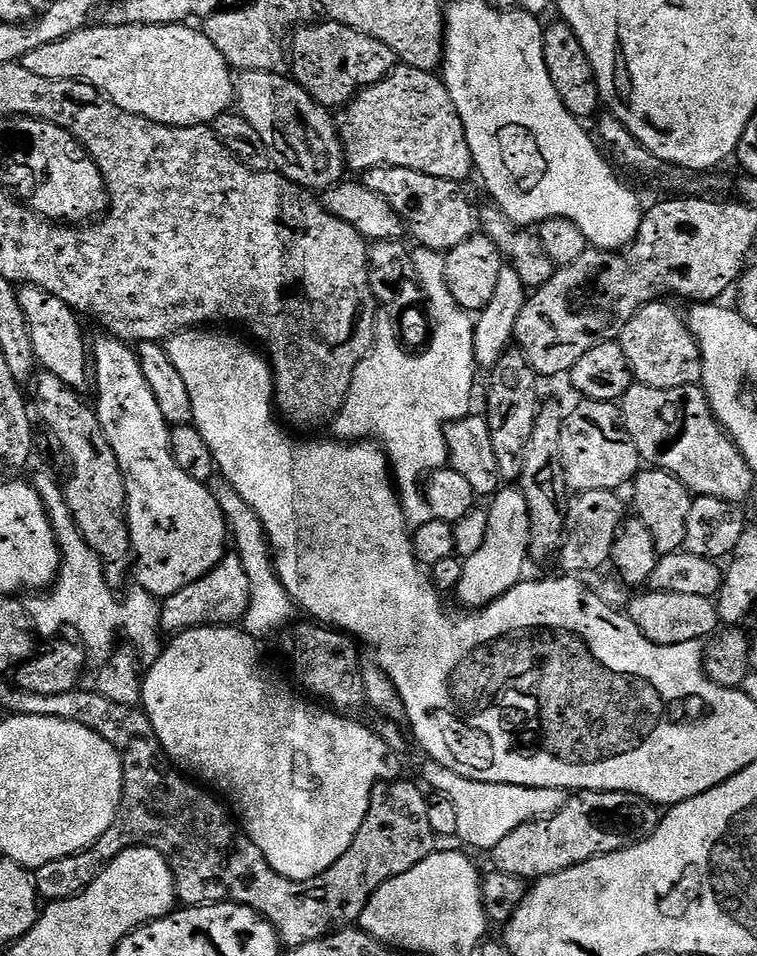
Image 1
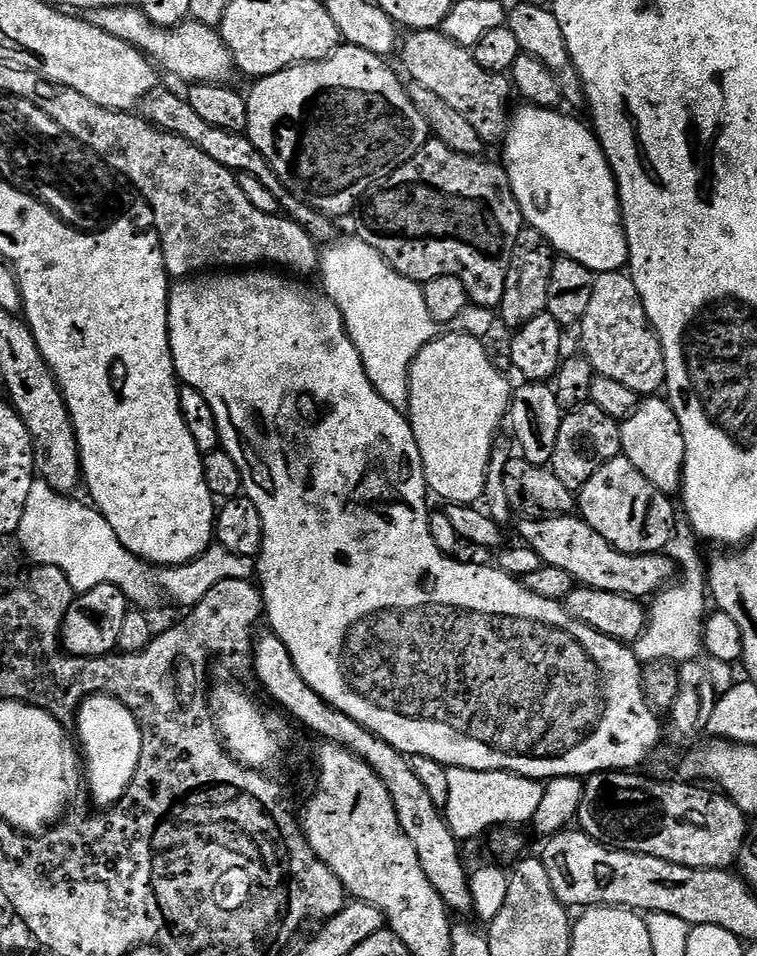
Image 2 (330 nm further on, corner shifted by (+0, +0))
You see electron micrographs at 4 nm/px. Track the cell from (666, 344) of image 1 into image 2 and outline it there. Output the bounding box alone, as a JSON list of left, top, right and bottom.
[578,271,666,398]

